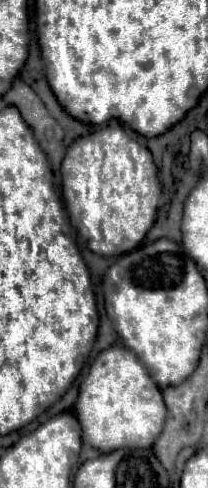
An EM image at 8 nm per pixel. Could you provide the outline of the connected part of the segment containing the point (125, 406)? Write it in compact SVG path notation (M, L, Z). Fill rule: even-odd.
M109 347L95 357L89 375L79 387L74 411L83 429L83 441L103 453L121 447L151 447L159 437L167 415L159 387L137 355L125 347Z

